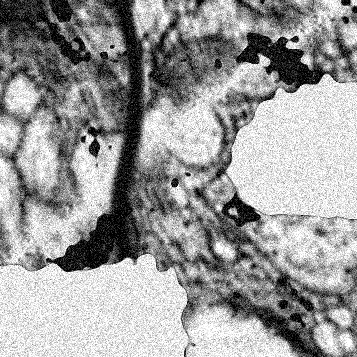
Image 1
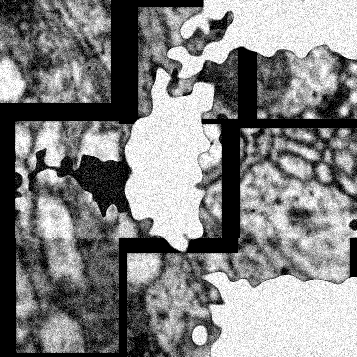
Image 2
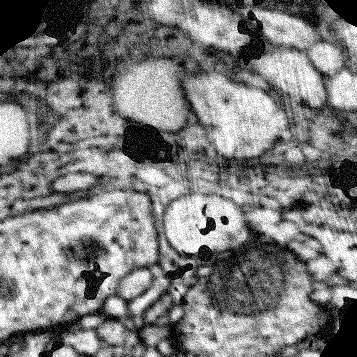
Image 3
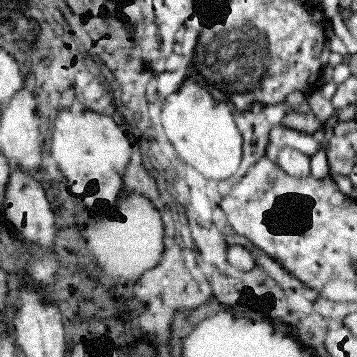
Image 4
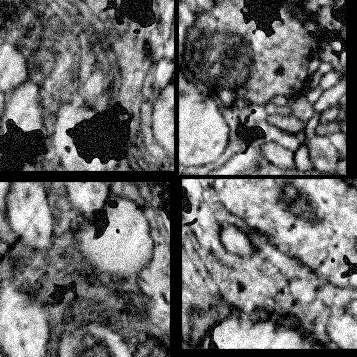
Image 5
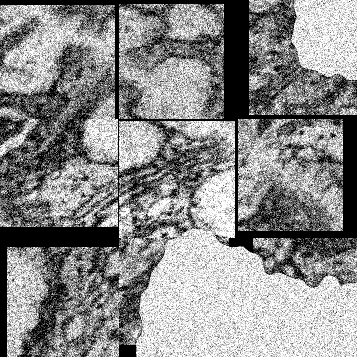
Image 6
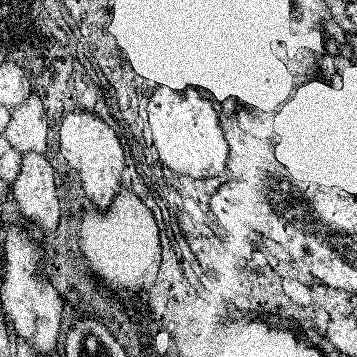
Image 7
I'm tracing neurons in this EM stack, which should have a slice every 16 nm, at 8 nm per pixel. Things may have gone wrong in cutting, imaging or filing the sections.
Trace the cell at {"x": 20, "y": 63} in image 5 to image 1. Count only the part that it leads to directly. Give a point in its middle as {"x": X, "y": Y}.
{"x": 22, "y": 96}

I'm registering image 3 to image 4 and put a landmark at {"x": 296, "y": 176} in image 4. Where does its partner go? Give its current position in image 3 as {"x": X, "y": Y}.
{"x": 122, "y": 279}

